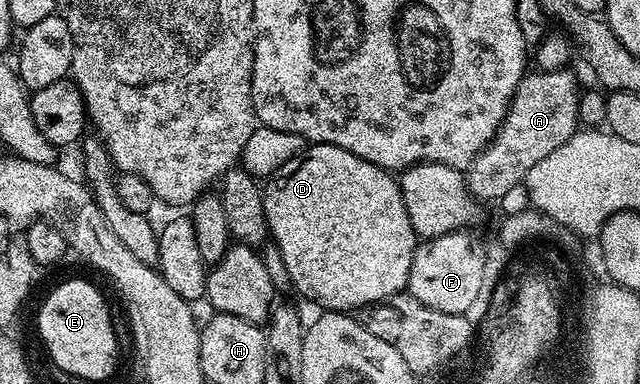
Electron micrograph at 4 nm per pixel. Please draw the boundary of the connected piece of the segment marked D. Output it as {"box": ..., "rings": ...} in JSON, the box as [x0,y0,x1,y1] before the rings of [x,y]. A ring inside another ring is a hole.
{"box":[263,143,417,312],"rings":[[[312,143],[297,157],[285,161],[263,187],[263,208],[270,238],[281,249],[291,286],[319,309],[354,312],[361,307],[378,305],[406,288],[409,265],[417,236],[409,221],[405,201],[396,176],[337,145]]]}

